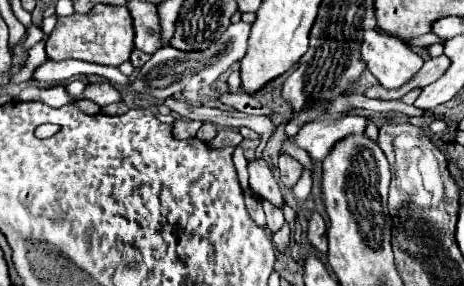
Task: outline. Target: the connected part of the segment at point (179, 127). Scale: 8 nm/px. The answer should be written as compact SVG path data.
M176 120L176 122L174 122L174 136L176 136L176 138L184 138L184 140L186 140L186 138L194 138L200 126L202 126L200 122Z

